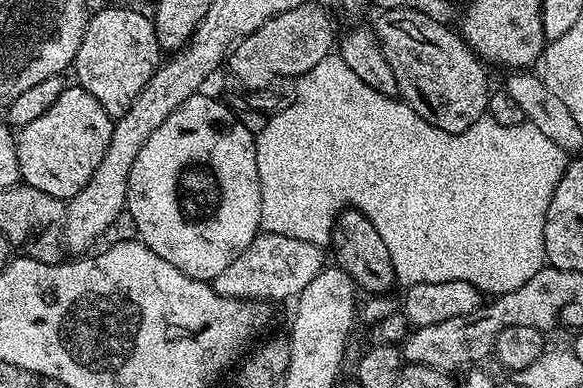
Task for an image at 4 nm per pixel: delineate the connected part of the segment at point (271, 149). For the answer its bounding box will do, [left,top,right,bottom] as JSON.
[255,53,567,297]

